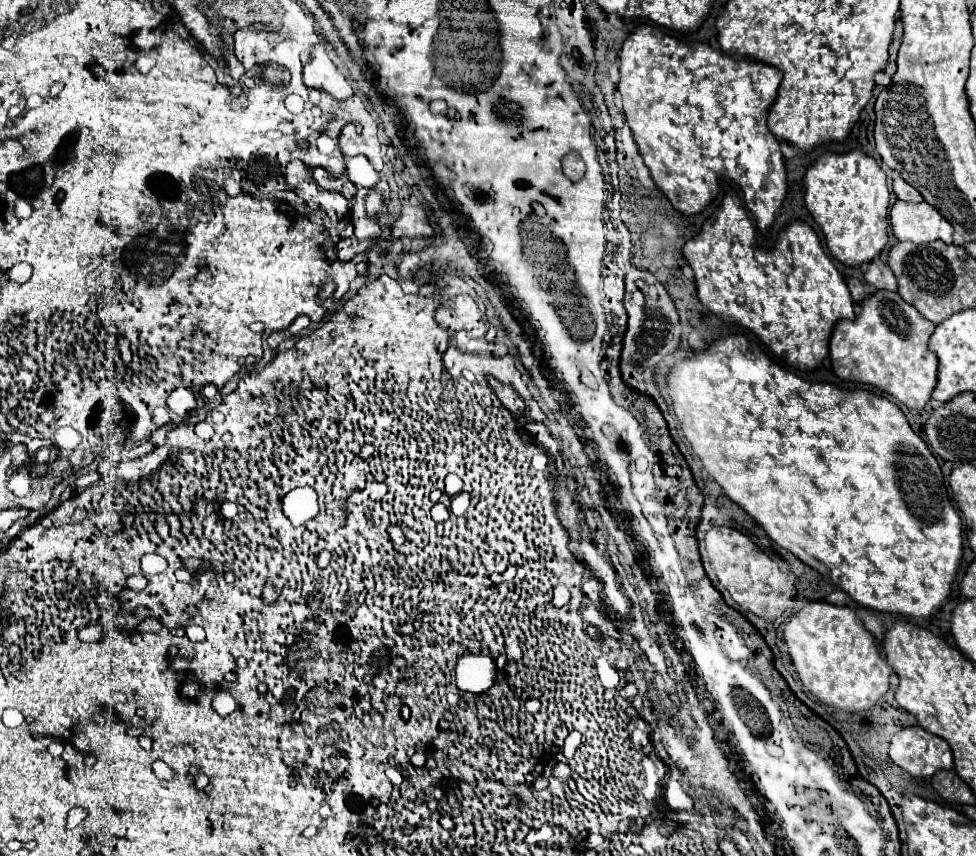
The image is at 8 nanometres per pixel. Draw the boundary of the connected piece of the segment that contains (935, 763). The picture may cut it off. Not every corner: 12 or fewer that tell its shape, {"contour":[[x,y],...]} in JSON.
{"contour":[[919,725],[893,735],[889,757],[913,777],[953,767],[947,741]]}

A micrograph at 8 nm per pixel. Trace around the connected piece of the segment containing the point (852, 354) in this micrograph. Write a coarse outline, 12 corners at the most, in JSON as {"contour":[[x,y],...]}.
{"contour":[[877,289],[835,323],[833,371],[923,409],[935,325]]}

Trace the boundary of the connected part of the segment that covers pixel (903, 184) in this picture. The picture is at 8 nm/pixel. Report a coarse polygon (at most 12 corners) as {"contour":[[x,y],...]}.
{"contour":[[901,177],[893,179],[897,199],[923,201],[921,193]]}

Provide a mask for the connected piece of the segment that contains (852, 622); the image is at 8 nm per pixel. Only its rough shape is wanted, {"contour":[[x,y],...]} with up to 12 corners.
{"contour":[[809,601],[783,635],[821,703],[855,713],[891,669],[851,607]]}

